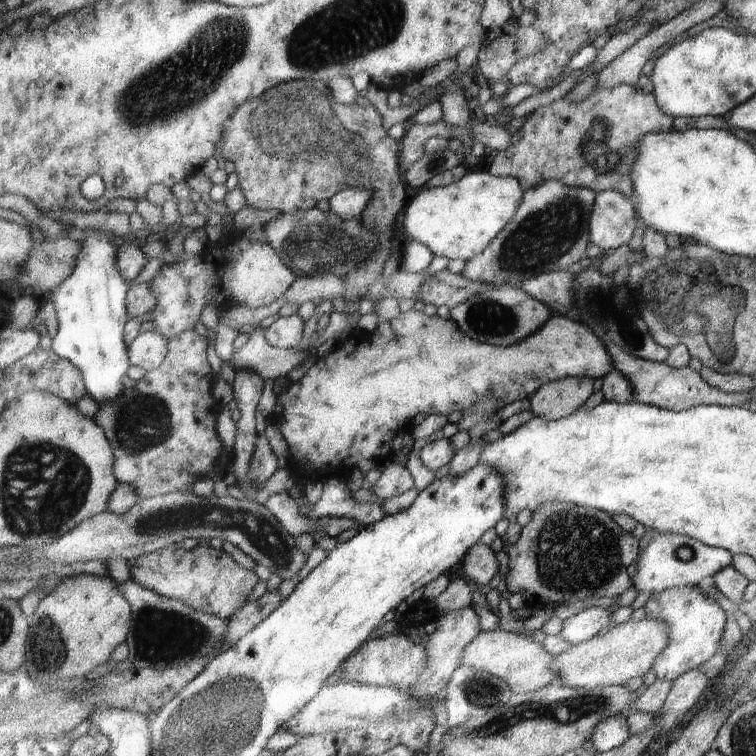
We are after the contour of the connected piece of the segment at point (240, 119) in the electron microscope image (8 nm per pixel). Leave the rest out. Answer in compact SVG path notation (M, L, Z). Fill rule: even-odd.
M296 80L279 84L275 90L247 100L224 124L224 130L222 156L233 162L238 177L237 185L241 186L248 204L253 208L275 209L289 214L314 209L319 200L330 201L338 192L349 188L363 188L373 192L373 198L360 219L365 228L379 232L379 250L347 274L347 290L343 297L347 302L361 302L369 286L373 286L375 280L384 274L385 264L392 254L395 219L398 212L406 208L408 200L401 182L401 147L397 140L387 134L381 115L372 103L368 102L367 106L357 103L345 106L331 95L325 81Z

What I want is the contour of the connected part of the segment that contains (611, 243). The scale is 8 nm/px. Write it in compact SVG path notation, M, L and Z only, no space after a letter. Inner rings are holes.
M612 190L597 192L589 212L588 242L602 250L627 245L637 226L632 204Z

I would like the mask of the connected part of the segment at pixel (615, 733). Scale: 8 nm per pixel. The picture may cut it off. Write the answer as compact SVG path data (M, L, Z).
M611 716L605 718L603 722L599 722L591 734L591 742L594 750L599 753L607 752L613 748L625 744L625 740L629 738L625 717Z

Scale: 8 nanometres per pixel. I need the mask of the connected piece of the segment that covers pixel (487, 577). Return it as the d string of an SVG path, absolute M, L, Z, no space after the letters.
M479 541L467 553L460 567L468 582L476 582L486 589L487 584L493 580L493 575L497 573L497 564L493 550Z

